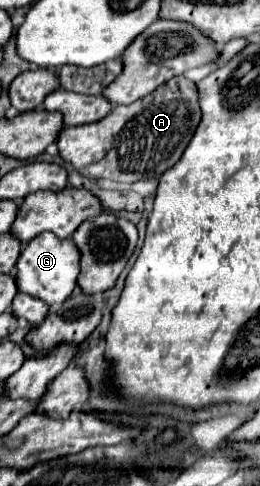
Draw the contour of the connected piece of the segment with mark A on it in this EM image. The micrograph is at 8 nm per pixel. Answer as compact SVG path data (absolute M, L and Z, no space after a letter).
M178 75L132 105L116 105L108 117L96 123L62 129L56 139L58 153L84 177L102 177L130 185L156 173L162 175L172 167L190 143L200 119L196 83Z

